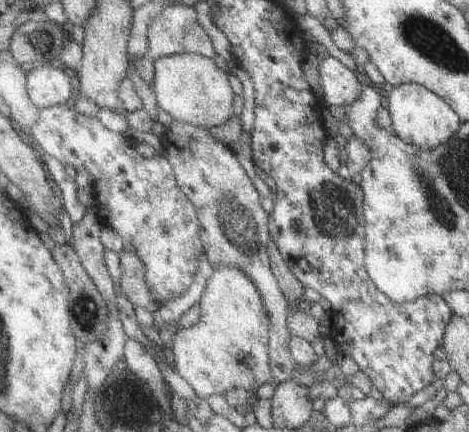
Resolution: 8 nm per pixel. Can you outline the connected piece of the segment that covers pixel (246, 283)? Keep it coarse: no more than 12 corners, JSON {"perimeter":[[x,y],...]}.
{"perimeter":[[212,265],[172,368],[199,398],[273,380],[258,285]]}

